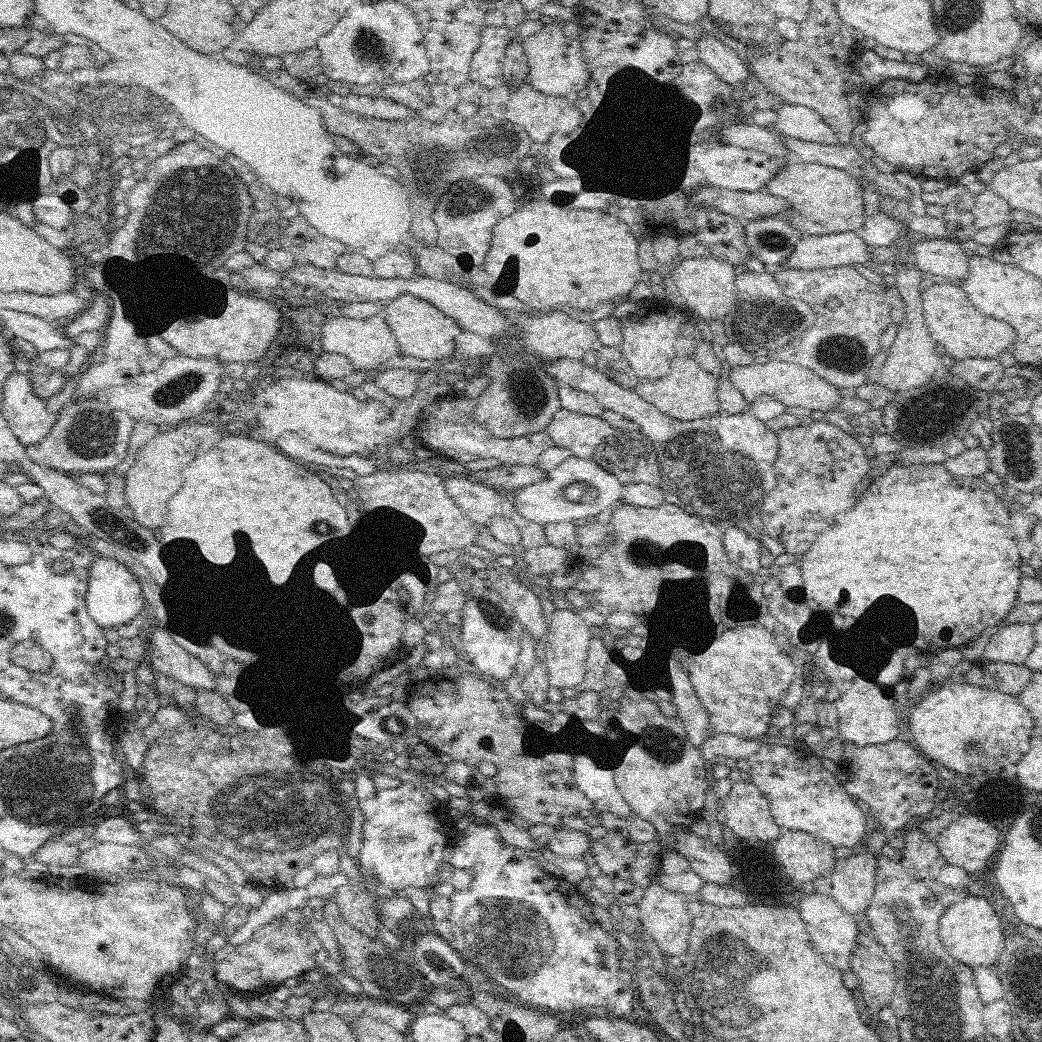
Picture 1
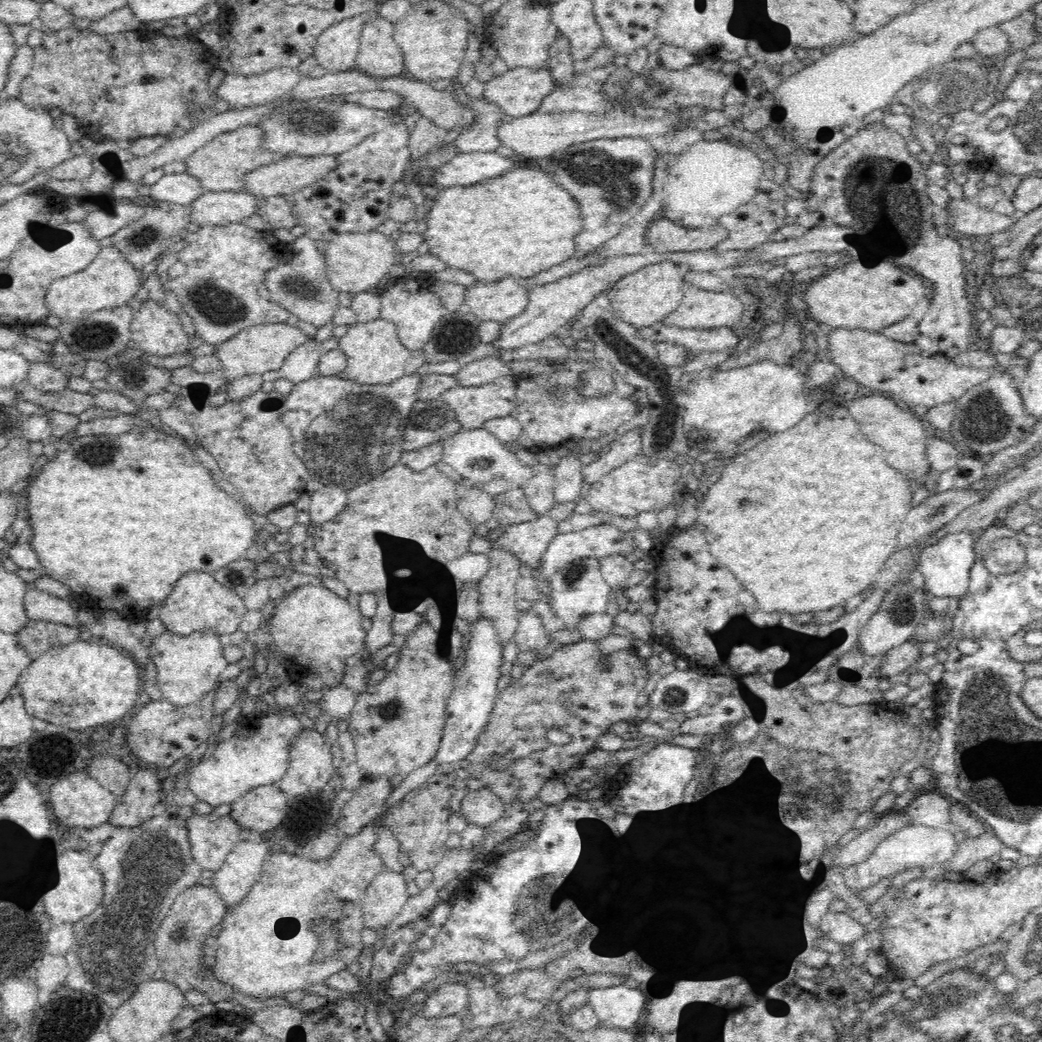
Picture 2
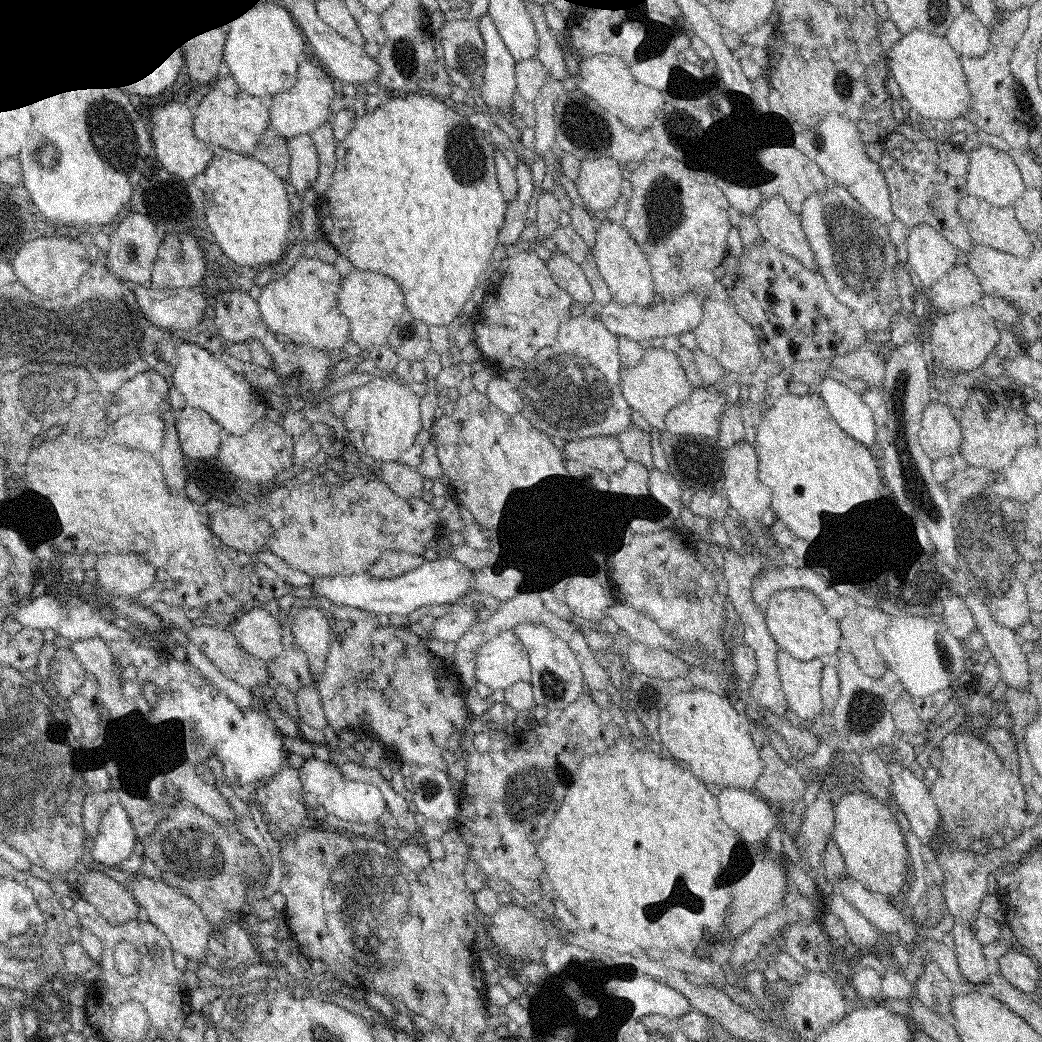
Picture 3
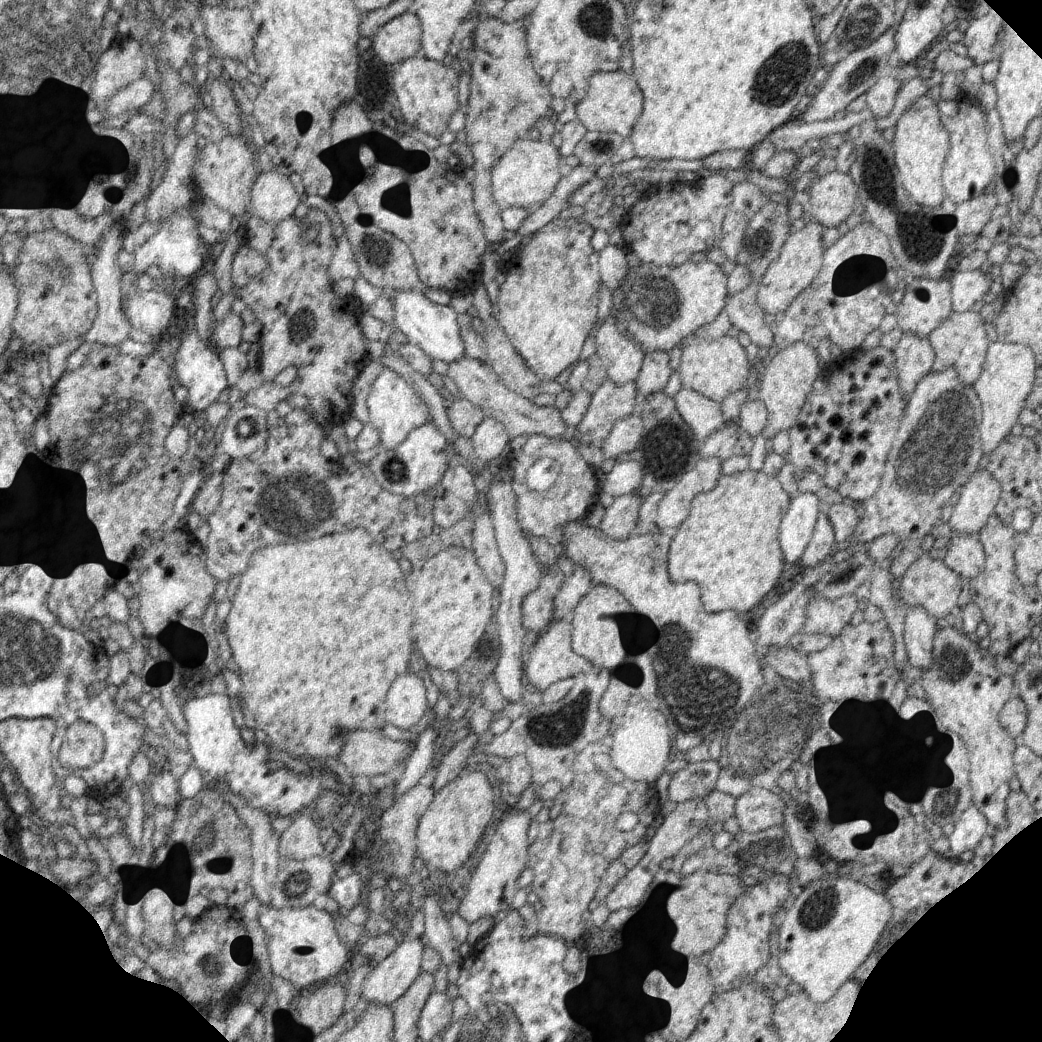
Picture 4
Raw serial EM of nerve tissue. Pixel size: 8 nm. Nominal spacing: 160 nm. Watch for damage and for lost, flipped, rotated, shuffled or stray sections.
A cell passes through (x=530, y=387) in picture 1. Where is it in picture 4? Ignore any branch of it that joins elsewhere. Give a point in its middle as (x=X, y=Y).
(x=673, y=509)

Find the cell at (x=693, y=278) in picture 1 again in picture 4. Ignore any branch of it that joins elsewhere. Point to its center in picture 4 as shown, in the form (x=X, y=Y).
(x=787, y=381)

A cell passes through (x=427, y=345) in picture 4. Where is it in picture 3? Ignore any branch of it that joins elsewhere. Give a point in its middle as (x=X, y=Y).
(x=438, y=582)

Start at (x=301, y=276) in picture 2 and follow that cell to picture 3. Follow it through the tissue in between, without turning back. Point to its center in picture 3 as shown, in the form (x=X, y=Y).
(x=670, y=318)

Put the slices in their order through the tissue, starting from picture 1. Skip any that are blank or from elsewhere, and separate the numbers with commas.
1, 2, 3, 4

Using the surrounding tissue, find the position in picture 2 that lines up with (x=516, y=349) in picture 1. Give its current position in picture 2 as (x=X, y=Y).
(x=551, y=318)

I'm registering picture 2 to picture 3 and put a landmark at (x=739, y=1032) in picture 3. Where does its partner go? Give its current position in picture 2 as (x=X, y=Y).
(x=1011, y=475)

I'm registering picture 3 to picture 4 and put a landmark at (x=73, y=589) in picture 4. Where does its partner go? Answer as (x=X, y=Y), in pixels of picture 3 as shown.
(x=466, y=1028)

